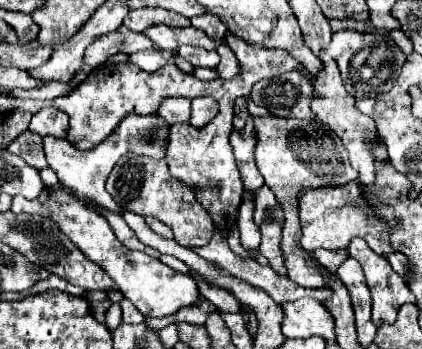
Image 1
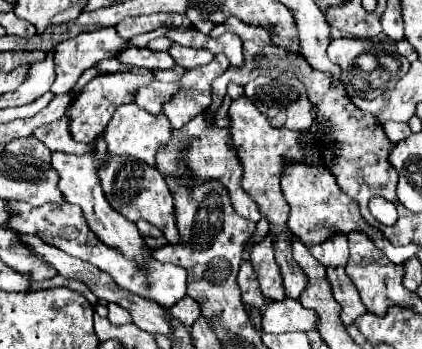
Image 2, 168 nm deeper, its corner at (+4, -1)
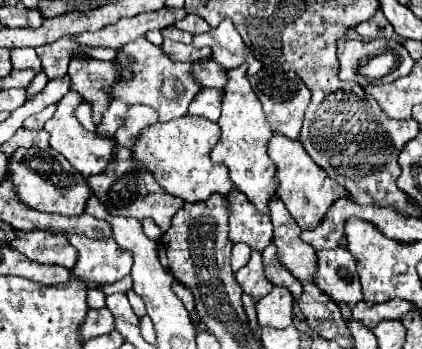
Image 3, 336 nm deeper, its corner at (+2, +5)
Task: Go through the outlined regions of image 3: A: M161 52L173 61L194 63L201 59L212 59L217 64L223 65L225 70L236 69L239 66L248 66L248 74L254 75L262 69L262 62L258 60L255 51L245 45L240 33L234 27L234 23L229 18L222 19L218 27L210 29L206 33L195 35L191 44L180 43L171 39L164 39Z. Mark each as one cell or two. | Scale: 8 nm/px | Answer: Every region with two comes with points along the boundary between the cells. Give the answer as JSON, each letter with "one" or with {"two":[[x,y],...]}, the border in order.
{"A":{"two":[[189,44],[196,47],[208,47],[211,52],[211,58]]}}

